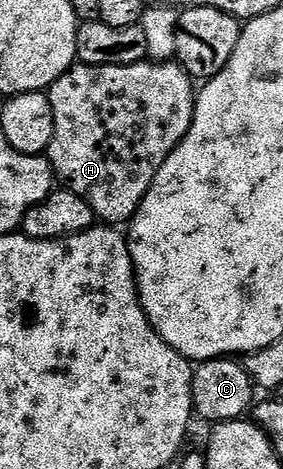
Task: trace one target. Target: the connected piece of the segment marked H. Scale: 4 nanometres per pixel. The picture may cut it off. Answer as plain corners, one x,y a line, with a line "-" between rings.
144,61
141,63
121,65
120,67
76,65
62,75
49,89
49,98
51,108
53,109
53,141
49,148
49,158
51,168
55,170
56,180
66,190
77,193
77,197
84,199
89,205
89,209
93,209
96,220
102,221
107,225
123,225
130,221
137,213
137,209
141,205
147,190
153,185
153,181
157,177
161,165
165,165
167,158
175,152
177,144
186,137
187,131
190,129
191,122
195,116
197,87
191,76
188,75
187,70
184,67
180,67
178,62
175,61

